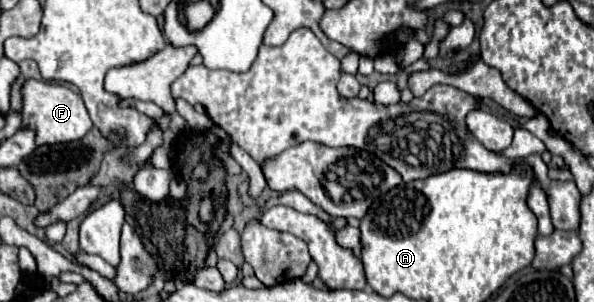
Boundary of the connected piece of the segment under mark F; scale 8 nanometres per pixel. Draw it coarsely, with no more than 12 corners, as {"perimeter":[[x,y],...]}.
{"perimeter":[[26,81],[22,121],[38,145],[80,141],[92,119],[78,93]]}

